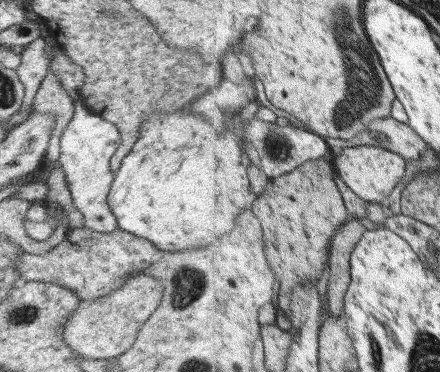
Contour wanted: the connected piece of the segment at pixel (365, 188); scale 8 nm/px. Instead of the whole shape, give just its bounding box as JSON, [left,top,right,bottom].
[335,145,406,204]

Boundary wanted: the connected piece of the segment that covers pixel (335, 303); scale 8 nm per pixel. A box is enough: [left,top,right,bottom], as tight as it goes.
[328,219,368,316]

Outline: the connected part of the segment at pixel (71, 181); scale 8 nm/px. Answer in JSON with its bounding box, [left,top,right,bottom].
[59,100,120,233]

